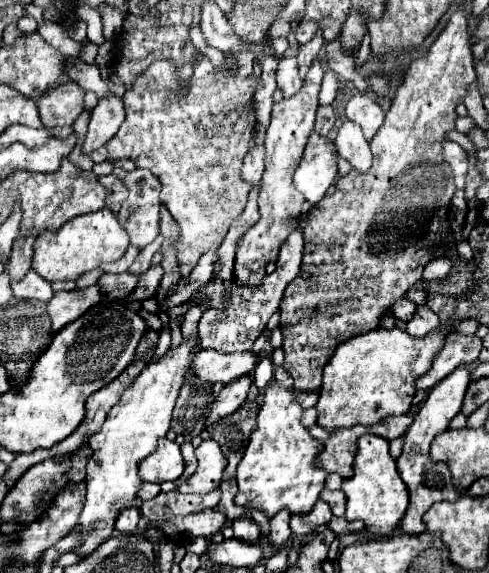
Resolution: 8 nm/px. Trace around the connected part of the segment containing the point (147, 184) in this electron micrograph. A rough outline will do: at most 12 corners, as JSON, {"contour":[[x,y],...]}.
{"contour":[[134,169],[118,211],[130,243],[142,249],[160,233],[160,181]]}

